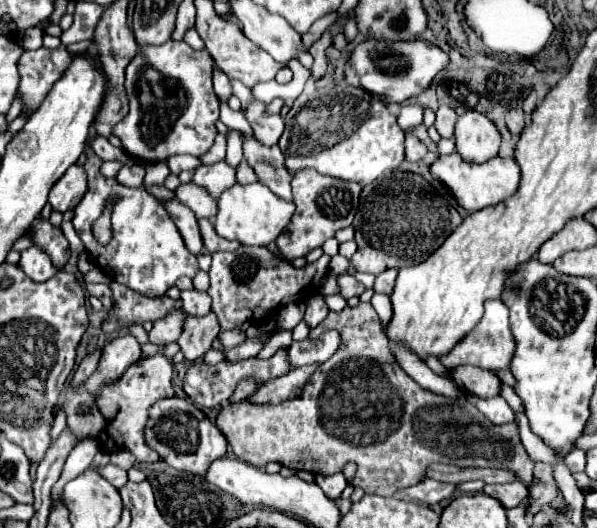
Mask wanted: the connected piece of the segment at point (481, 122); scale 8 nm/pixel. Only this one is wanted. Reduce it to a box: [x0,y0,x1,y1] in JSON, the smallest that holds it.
[455,110,501,162]

